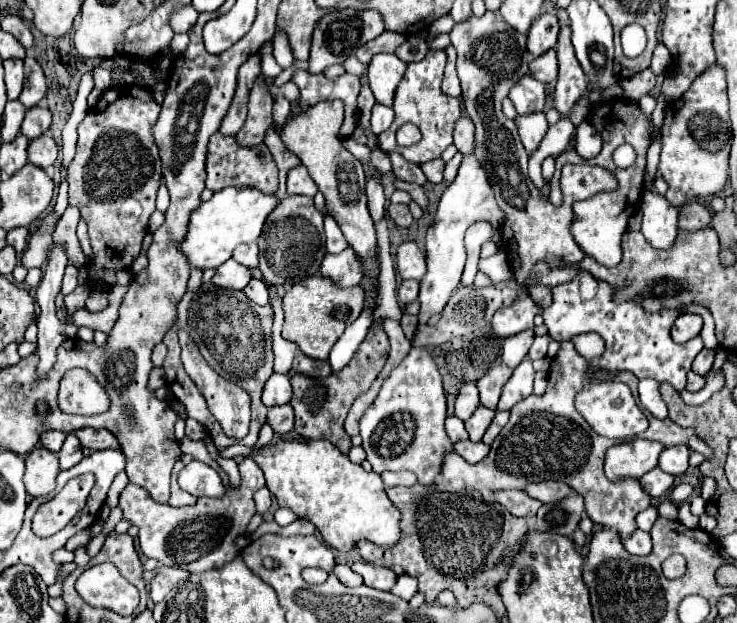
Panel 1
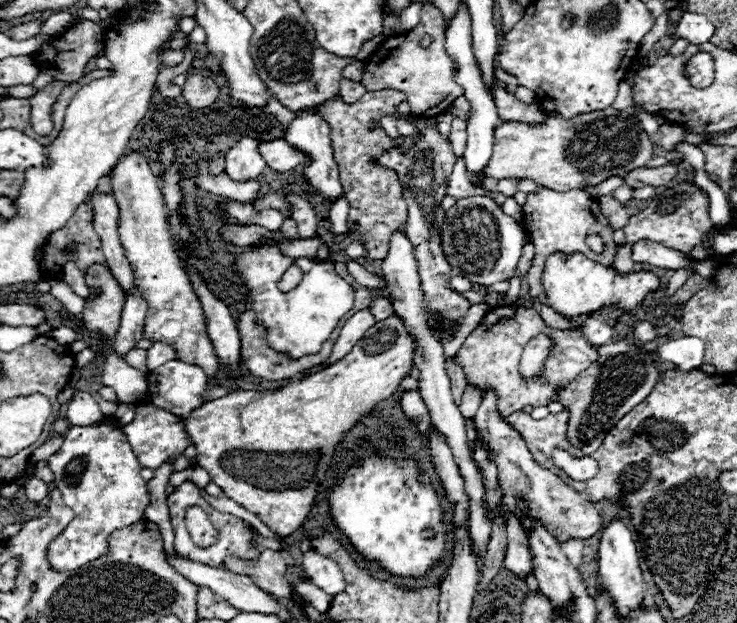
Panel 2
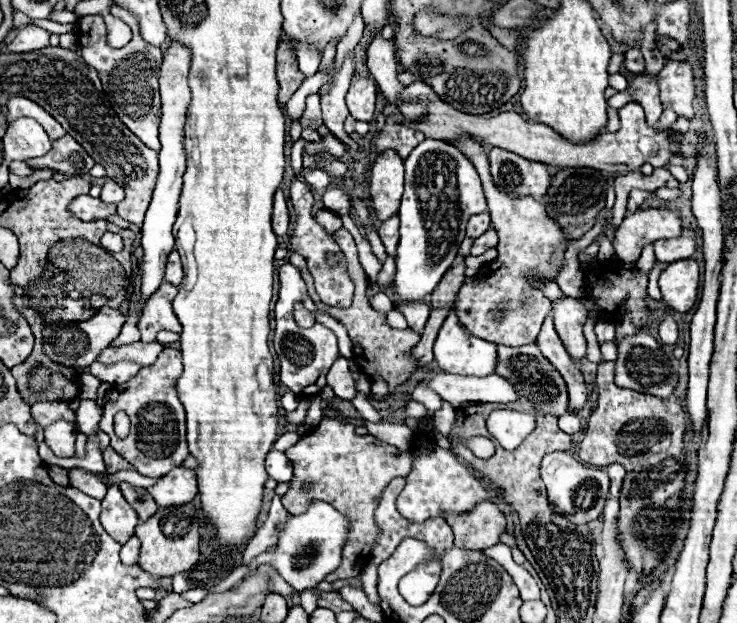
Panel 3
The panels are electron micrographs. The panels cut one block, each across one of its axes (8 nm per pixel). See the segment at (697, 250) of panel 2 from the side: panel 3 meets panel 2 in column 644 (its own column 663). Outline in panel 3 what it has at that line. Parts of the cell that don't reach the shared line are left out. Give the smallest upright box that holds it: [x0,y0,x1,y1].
[614,208,682,262]

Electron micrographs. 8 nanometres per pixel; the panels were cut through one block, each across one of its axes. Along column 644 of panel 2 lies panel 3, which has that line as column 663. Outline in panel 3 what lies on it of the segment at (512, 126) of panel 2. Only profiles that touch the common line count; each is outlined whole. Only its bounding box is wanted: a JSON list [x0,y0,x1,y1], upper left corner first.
[384,82,680,174]

